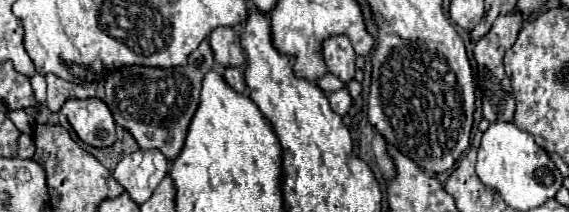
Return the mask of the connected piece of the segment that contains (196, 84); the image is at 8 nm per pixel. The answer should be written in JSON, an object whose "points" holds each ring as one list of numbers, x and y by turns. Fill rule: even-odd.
{"points":[[204,39,198,49,190,55,188,65,160,69,160,67,120,67,116,71,104,73,104,103,112,111,116,125,132,133,142,151,160,149,168,161,178,157,186,131,194,111,200,103,200,89,204,75,214,69,214,55,208,39],[170,75,170,81,168,81]]}

